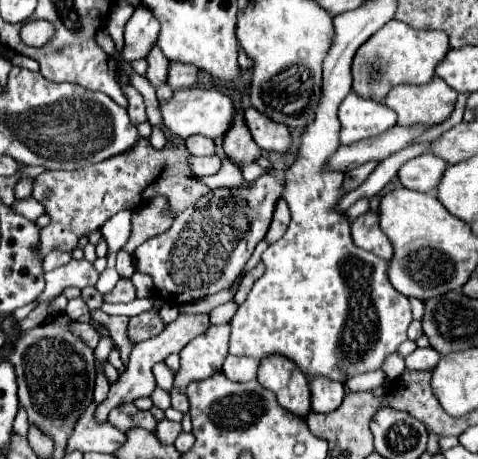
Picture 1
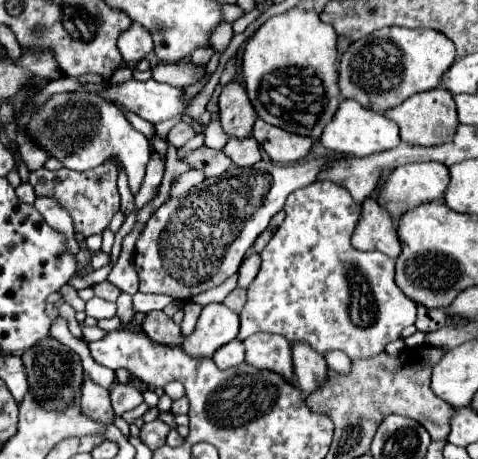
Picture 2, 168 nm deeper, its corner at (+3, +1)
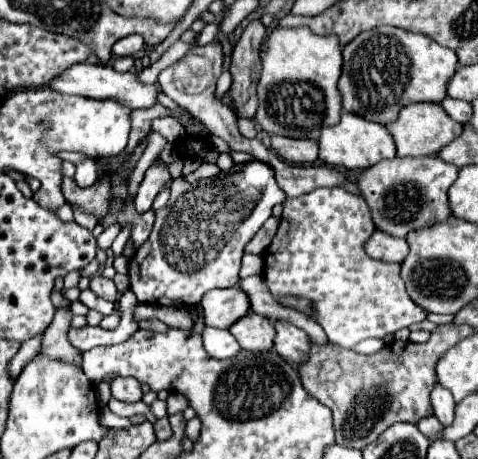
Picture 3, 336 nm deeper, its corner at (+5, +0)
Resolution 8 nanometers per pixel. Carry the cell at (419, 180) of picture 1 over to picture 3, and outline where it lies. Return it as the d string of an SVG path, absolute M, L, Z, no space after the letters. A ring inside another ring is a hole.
M395 157L393 161L381 161L375 167L365 169L357 177L357 187L371 209L375 227L393 237L407 237L411 231L451 217L447 191L457 179L457 173L455 165L445 163L439 157L419 157L417 161Z

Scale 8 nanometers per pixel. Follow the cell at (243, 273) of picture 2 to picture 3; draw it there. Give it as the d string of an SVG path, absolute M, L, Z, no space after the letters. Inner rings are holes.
M245 253L243 255L243 265L241 265L241 279L249 277L249 275L257 275L263 271L263 263L265 263L265 257L263 255L249 255Z

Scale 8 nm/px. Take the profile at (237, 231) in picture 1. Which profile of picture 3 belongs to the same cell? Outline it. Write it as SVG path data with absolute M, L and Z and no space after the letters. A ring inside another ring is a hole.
M247 161L243 165L233 165L231 171L219 173L213 179L187 183L185 179L175 179L171 185L171 199L165 209L157 211L155 227L149 241L133 255L129 261L129 289L137 295L139 303L155 305L197 305L201 297L215 287L233 287L239 281L241 257L249 239L259 231L259 227L271 217L271 209L285 201L273 169L261 161Z

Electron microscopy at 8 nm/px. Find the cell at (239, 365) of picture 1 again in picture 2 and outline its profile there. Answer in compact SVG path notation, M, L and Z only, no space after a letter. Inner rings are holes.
M237 340L225 344L223 348L219 348L213 356L213 362L221 368L221 370L227 370L227 368L233 368L233 366L239 366L245 362L245 348L243 344L239 344Z

